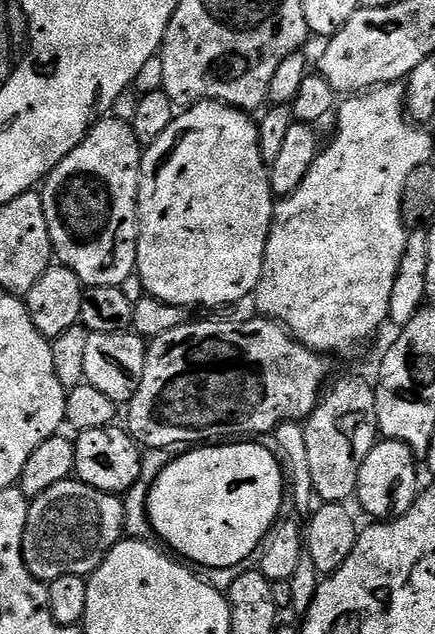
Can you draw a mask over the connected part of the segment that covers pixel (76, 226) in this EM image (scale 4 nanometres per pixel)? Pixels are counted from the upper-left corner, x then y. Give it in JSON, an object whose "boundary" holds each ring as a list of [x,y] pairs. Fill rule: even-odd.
{"boundary":[[[103,117],[103,119],[94,124],[87,135],[77,145],[77,149],[71,152],[59,162],[56,167],[51,170],[45,182],[41,187],[43,204],[45,205],[45,221],[49,225],[49,237],[51,238],[51,249],[54,258],[60,264],[69,269],[73,269],[73,273],[77,273],[77,277],[87,287],[95,286],[113,286],[121,287],[122,282],[127,277],[137,271],[135,262],[137,261],[137,245],[139,244],[139,164],[141,162],[141,144],[137,141],[137,137],[131,132],[131,124],[123,123],[120,119],[114,117]]]}

